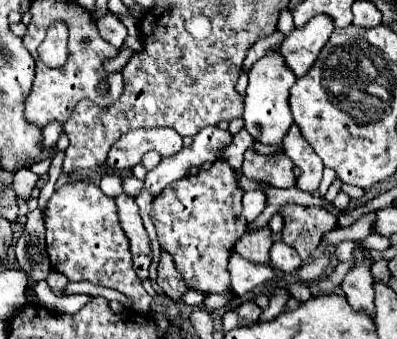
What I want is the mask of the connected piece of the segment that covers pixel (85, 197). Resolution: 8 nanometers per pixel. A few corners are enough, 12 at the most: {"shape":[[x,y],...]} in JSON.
{"shape":[[60,186],[46,250],[70,282],[114,288],[138,314],[152,296],[132,266],[114,200]]}

